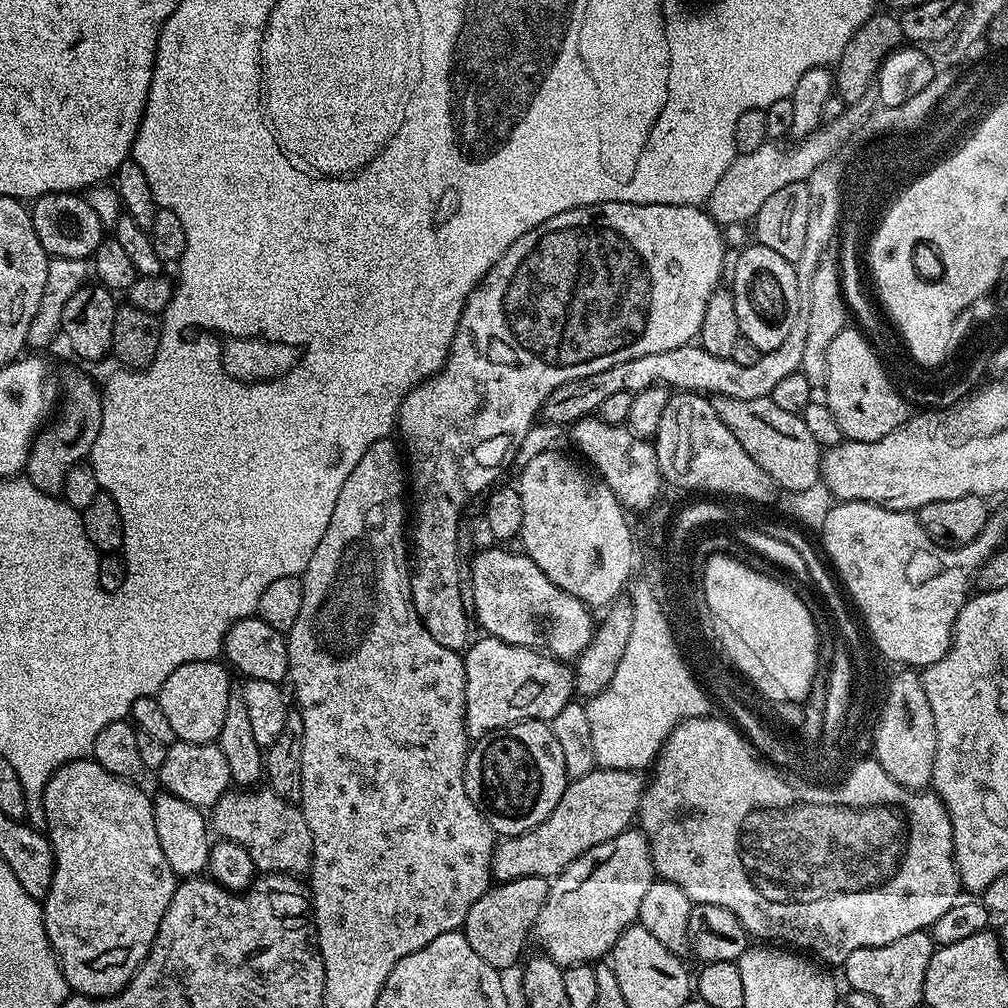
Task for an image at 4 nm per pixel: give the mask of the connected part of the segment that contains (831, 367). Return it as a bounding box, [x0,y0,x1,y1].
[822,326,910,440]

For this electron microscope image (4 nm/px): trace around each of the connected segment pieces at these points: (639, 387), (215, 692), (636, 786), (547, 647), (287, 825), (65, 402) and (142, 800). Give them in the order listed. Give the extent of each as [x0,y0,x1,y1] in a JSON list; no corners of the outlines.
[[542,322,806,426],[158,660,234,744],[492,767,646,881],[470,546,594,662],[210,786,312,874],[26,370,102,498],[43,760,178,998]]

